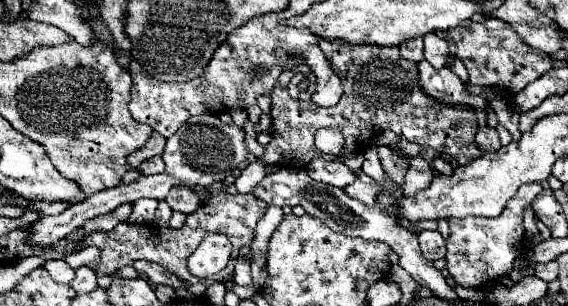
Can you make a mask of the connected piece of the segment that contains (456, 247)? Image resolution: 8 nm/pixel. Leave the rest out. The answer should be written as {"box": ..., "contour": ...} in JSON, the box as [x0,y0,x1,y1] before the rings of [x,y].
{"box":[447,183,541,287],"contour":[[[539,183],[521,185],[517,195],[507,201],[503,213],[497,219],[483,217],[465,217],[465,219],[449,219],[451,235],[447,239],[447,271],[461,287],[485,287],[489,279],[497,279],[503,273],[513,269],[513,261],[521,257],[521,253],[513,247],[515,241],[523,239],[523,209],[531,205],[531,201],[541,193]]]}

